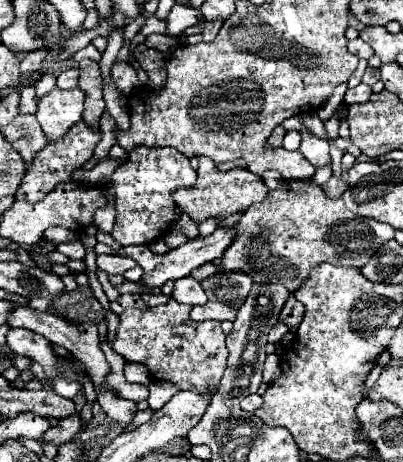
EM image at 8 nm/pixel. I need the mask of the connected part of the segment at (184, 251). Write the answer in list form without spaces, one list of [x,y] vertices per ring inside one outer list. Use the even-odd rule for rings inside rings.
[[[219,226],[211,236],[205,236],[205,238],[195,238],[195,240],[189,240],[187,244],[183,244],[183,246],[179,246],[179,248],[175,248],[175,250],[171,250],[171,252],[167,252],[167,254],[153,254],[151,250],[149,250],[149,246],[123,246],[123,248],[119,248],[119,250],[114,250],[106,244],[98,242],[94,251],[97,255],[101,254],[111,254],[129,258],[133,258],[141,268],[143,268],[143,280],[141,280],[141,284],[145,284],[145,286],[149,286],[149,288],[153,288],[153,286],[163,286],[167,280],[177,280],[177,278],[185,278],[185,276],[189,276],[195,268],[199,268],[199,266],[203,266],[203,264],[209,264],[209,262],[213,262],[215,258],[221,258],[223,256],[223,252],[231,246],[231,242],[235,240],[235,228],[225,228],[225,226]]]

